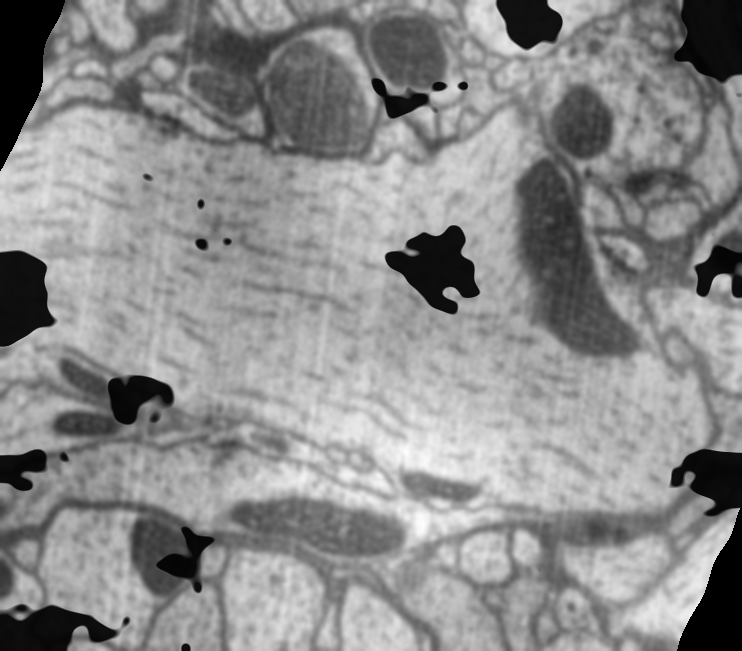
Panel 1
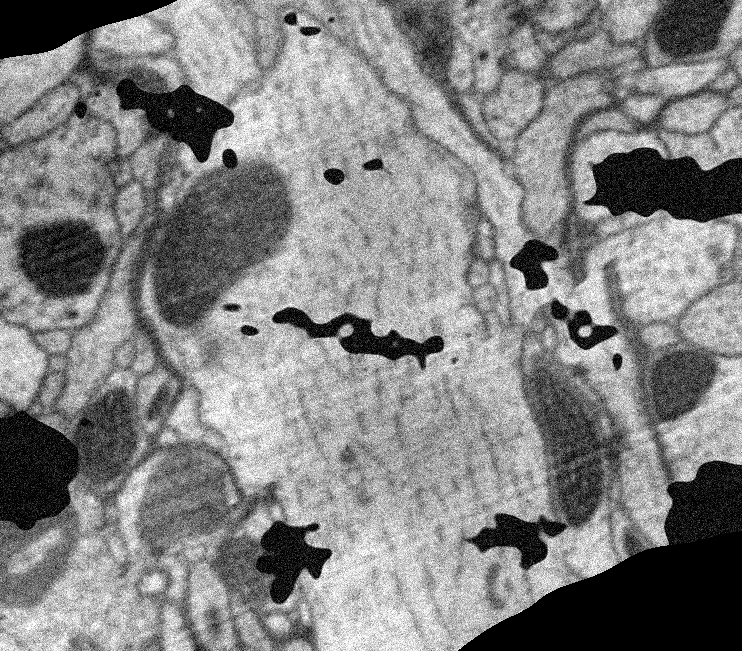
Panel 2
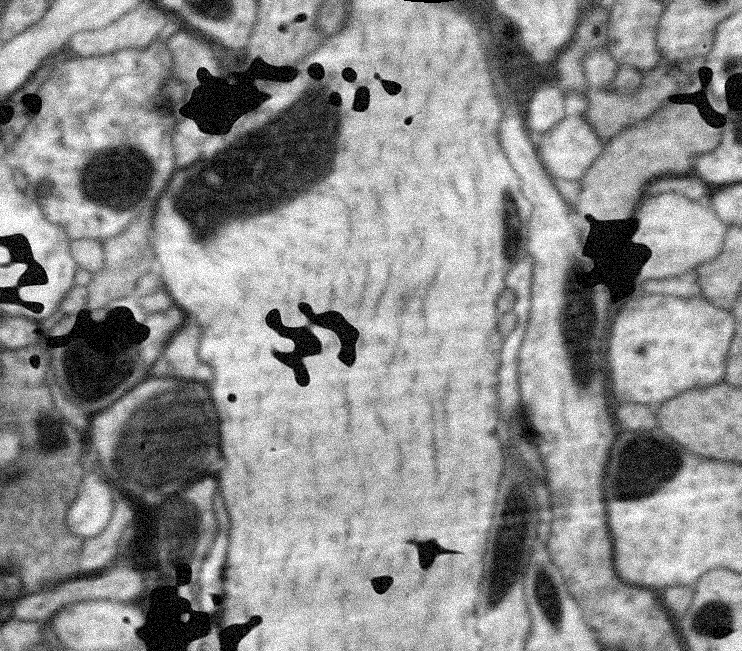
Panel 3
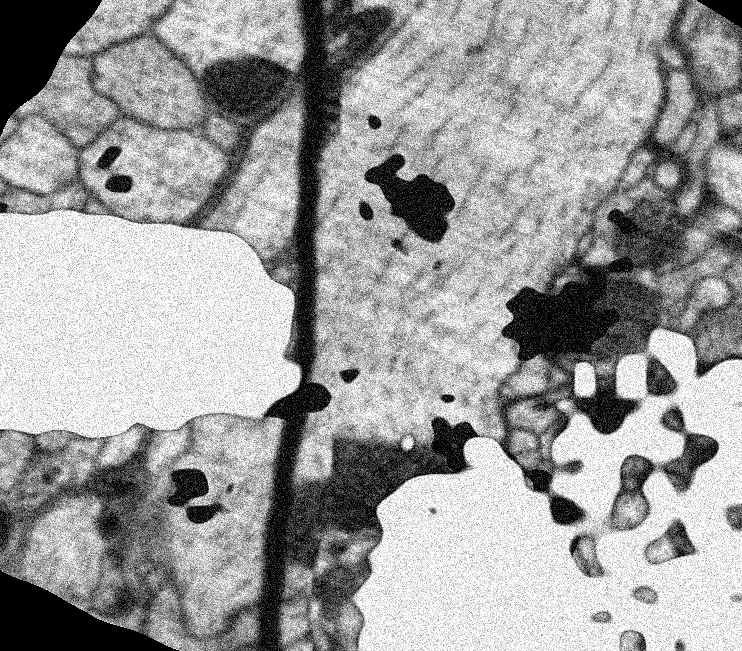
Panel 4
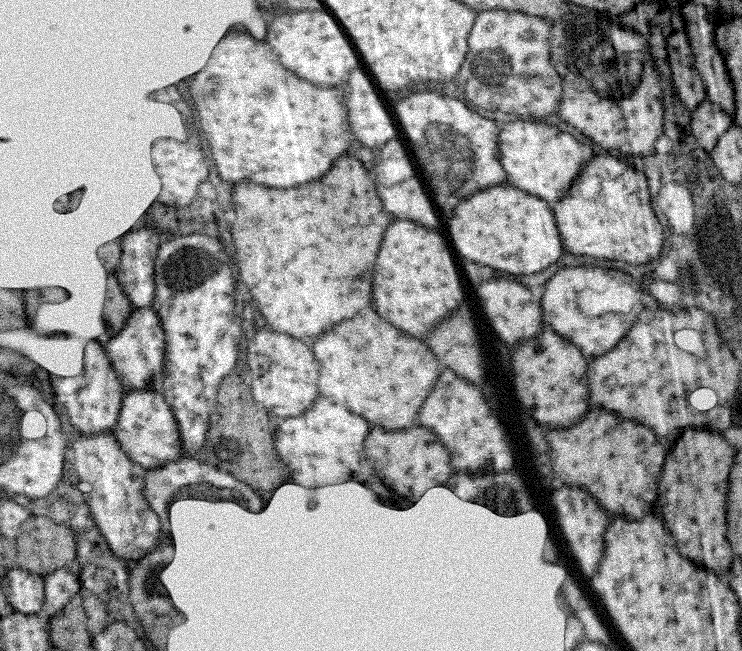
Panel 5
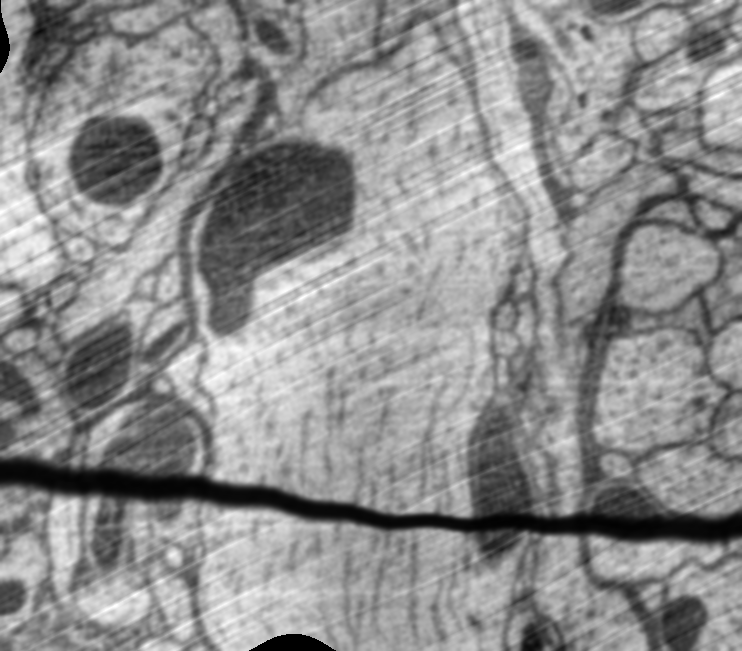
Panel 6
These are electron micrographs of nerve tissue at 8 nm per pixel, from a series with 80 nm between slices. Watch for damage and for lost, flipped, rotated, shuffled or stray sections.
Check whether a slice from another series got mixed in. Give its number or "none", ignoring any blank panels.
5

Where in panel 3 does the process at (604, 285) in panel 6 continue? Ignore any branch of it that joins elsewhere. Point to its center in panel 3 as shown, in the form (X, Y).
(692, 125)

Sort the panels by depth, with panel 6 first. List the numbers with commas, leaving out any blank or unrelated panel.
6, 2, 4, 3, 1

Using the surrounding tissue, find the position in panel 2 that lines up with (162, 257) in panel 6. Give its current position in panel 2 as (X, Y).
(131, 323)

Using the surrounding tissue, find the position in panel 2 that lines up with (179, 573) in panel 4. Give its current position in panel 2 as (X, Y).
(333, 30)

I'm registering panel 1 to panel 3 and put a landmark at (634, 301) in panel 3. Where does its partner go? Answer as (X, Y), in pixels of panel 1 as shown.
(325, 586)

